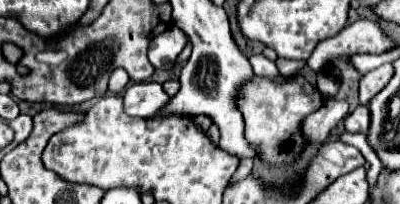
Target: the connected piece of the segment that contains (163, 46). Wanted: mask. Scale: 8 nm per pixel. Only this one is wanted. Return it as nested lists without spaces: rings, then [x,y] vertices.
[[[171,25],[161,35],[153,37],[153,41],[149,45],[151,65],[155,69],[171,69],[177,55],[183,51],[185,45],[187,45],[187,35],[179,27]]]

